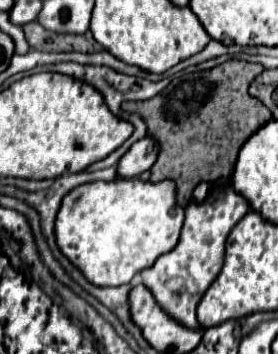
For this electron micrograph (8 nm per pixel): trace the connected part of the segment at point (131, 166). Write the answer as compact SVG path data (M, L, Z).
M143 137L139 143L133 143L131 149L117 163L117 177L139 177L155 163L155 153L159 153L159 147L151 141L151 137Z

